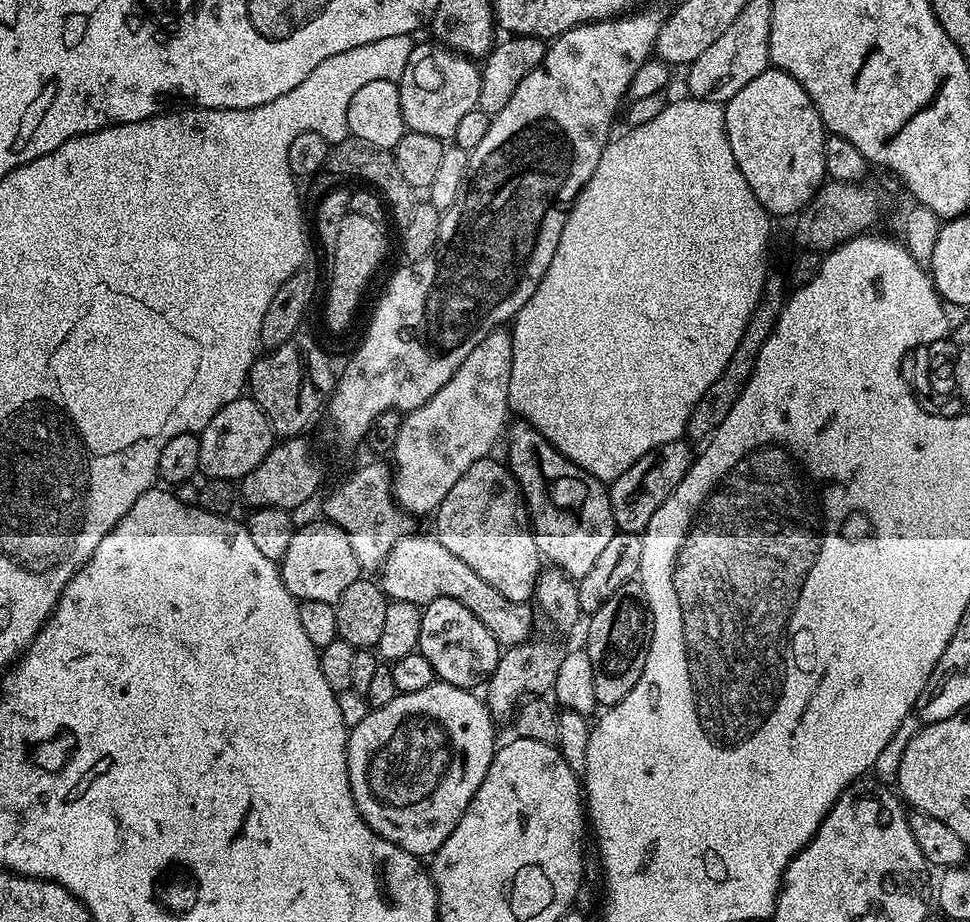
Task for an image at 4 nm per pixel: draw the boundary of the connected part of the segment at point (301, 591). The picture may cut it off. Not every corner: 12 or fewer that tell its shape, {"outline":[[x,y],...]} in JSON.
{"outline":[[336,524],[297,527],[278,564],[297,601],[336,604],[362,569]]}

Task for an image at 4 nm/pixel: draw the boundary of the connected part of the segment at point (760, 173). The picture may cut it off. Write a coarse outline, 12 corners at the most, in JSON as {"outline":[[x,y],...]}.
{"outline":[[775,66],[724,104],[742,178],[769,214],[807,209],[826,129]]}

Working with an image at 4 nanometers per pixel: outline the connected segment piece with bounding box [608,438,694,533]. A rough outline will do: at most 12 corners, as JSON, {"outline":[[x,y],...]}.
{"outline":[[693,445],[647,452],[608,488],[617,529],[643,533],[686,478]]}

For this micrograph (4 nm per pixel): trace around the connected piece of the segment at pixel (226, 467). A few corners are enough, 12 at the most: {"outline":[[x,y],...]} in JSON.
{"outline":[[251,398],[198,434],[200,472],[244,479],[277,443]]}

